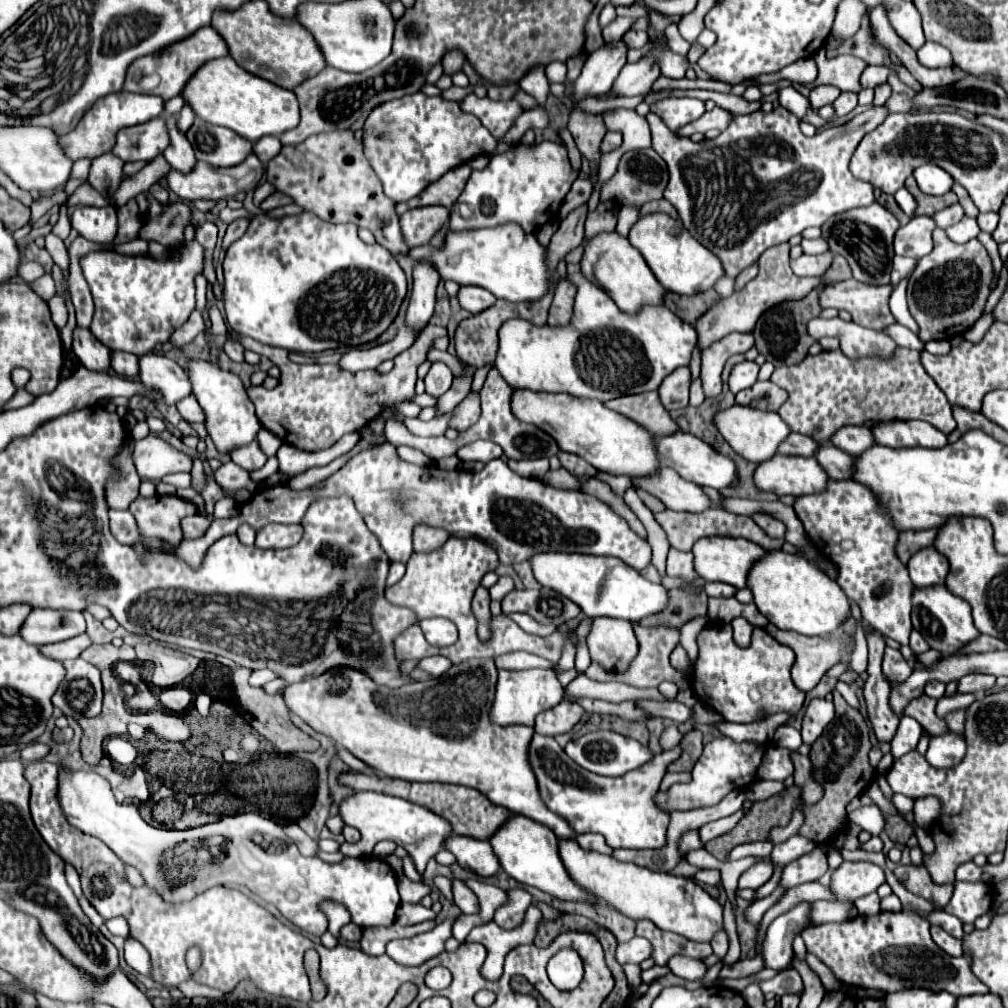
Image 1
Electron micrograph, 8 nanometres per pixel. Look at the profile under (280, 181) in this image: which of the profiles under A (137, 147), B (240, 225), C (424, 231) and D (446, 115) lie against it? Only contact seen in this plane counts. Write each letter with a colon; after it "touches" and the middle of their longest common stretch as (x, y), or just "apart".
A: apart
B: apart
C: touches (401, 233)
D: touches (375, 173)

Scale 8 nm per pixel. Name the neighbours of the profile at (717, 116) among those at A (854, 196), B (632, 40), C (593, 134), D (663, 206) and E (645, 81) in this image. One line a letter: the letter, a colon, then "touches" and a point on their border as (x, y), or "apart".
A: touches (680, 136)
B: apart
C: apart
D: apart
E: apart

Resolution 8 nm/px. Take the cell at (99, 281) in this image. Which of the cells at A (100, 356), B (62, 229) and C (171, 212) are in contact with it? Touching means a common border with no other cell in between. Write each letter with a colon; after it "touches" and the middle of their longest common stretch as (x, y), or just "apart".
A: touches (99, 340)
B: apart
C: touches (176, 244)

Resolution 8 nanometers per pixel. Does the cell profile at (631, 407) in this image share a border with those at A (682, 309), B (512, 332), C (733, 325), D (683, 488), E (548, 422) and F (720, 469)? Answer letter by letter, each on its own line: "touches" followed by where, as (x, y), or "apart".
A: apart
B: touches (630, 394)
C: apart
D: apart
E: touches (630, 418)
F: touches (668, 434)

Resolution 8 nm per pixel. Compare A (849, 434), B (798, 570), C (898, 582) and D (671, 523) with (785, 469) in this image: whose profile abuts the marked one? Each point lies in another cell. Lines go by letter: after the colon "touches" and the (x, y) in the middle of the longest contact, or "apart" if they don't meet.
A: apart
B: apart
C: touches (815, 493)
D: apart

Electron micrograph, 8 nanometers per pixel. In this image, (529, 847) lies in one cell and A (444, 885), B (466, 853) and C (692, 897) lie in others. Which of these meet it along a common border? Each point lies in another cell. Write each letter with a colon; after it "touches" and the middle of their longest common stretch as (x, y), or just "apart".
A: apart
B: touches (495, 854)
C: touches (573, 878)

